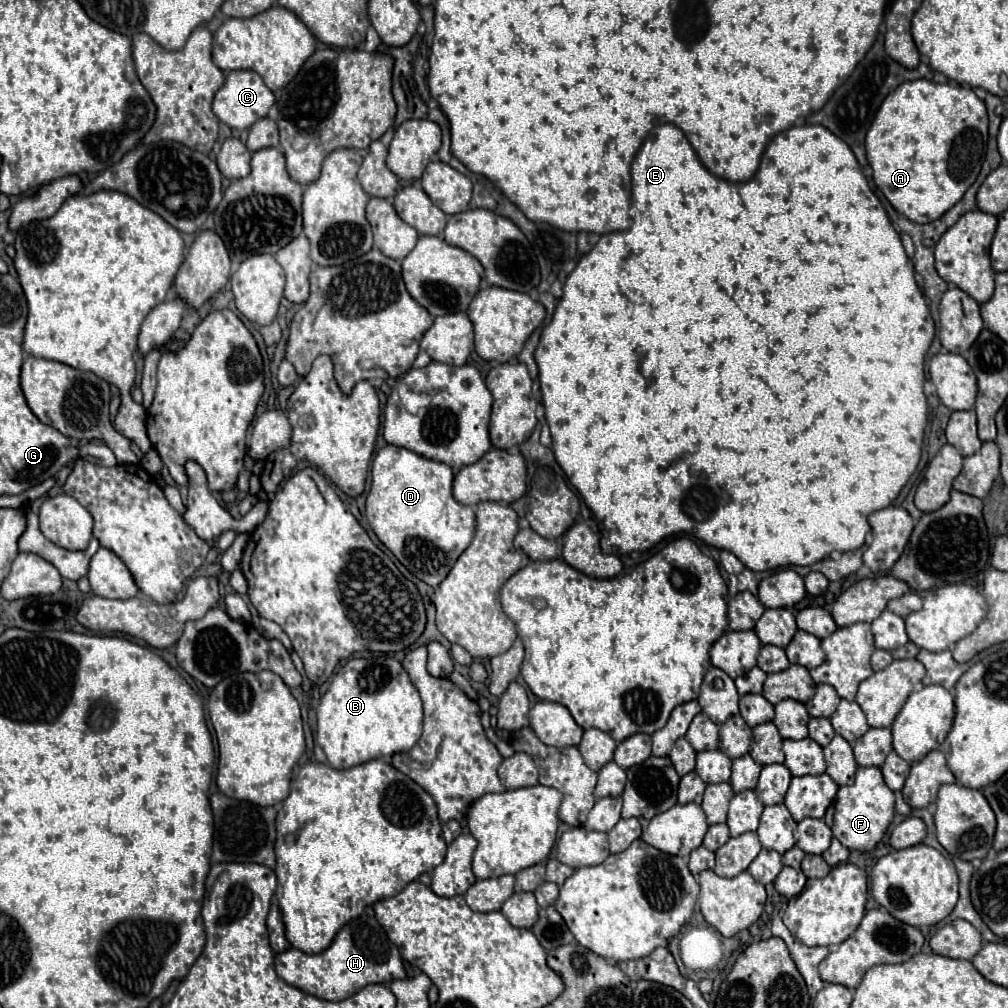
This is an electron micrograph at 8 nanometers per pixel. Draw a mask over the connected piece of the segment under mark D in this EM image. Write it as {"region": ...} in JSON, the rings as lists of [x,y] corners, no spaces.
{"region":[[[385,445],[373,459],[371,475],[373,481],[371,481],[371,491],[367,495],[365,515],[373,533],[417,579],[425,581],[431,587],[437,587],[447,577],[457,557],[467,549],[475,533],[473,507],[457,503],[451,495],[451,485],[453,485],[451,467],[439,461],[425,459],[405,447]]]}

